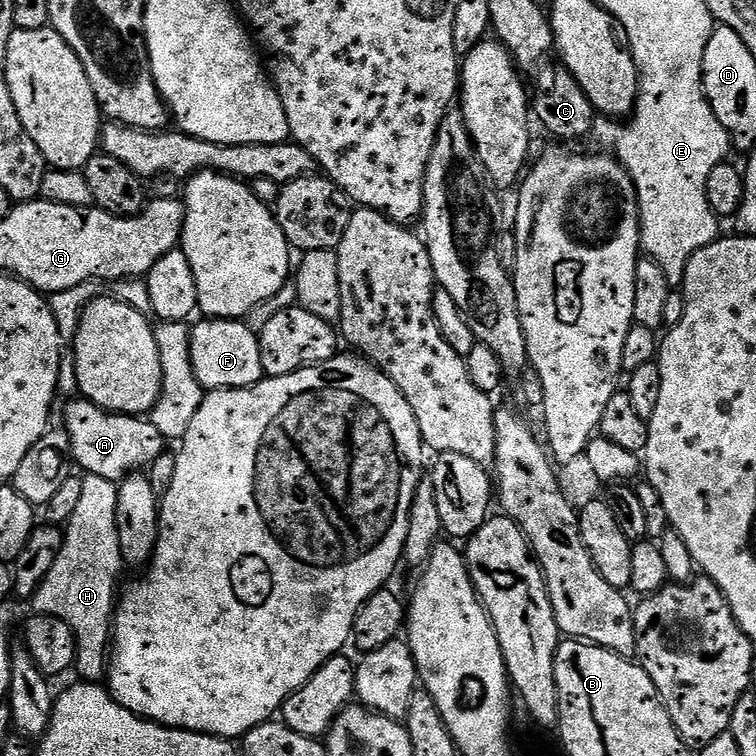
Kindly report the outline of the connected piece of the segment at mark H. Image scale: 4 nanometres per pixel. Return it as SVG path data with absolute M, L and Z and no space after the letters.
M85 475L82 479L82 499L63 529L64 545L50 566L50 574L38 586L30 601L41 616L57 616L66 622L75 636L75 672L86 680L100 681L107 671L111 627L118 587L116 579L122 569L116 507L117 485L106 478Z

